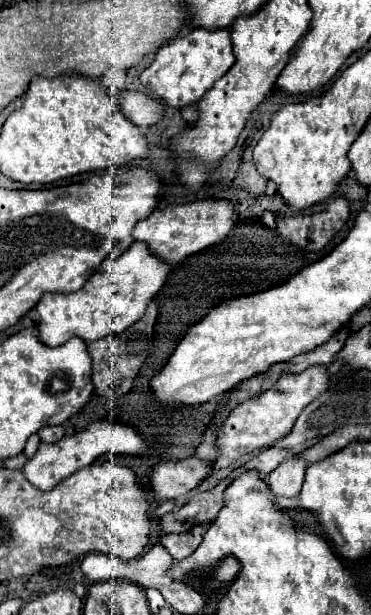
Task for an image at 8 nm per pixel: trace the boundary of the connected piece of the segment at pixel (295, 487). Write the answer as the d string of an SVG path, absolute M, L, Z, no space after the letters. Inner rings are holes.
M294 454L292 458L286 458L270 476L268 476L268 486L276 496L296 496L302 488L304 482L304 472L306 472L306 462L304 456Z

